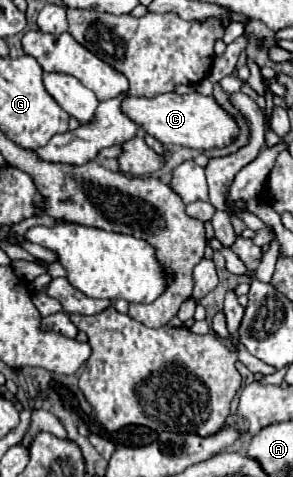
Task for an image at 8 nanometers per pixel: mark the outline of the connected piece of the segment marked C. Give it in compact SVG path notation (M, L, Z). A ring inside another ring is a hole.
M175 92L161 94L157 98L135 98L127 96L123 100L125 114L143 126L145 132L155 136L165 146L185 146L193 150L211 150L211 148L225 148L233 140L239 138L239 122L233 114L229 114L213 96L203 96L199 92L191 92L179 96Z

